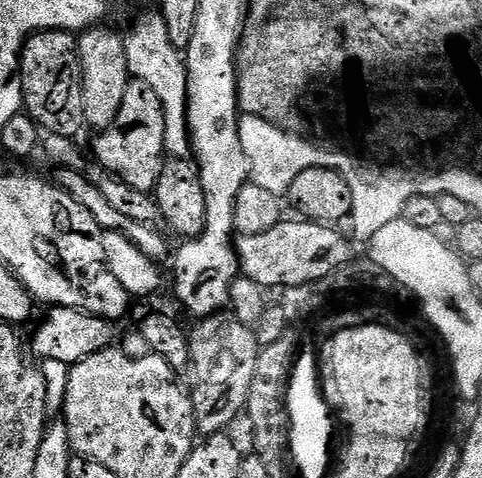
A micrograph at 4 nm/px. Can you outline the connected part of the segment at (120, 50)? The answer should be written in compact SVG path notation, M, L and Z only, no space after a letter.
M92 26L78 37L79 70L83 74L83 122L88 129L102 130L117 118L117 110L121 110L121 98L125 98L125 90L129 83L127 59L125 58L124 37L118 36L107 26Z

